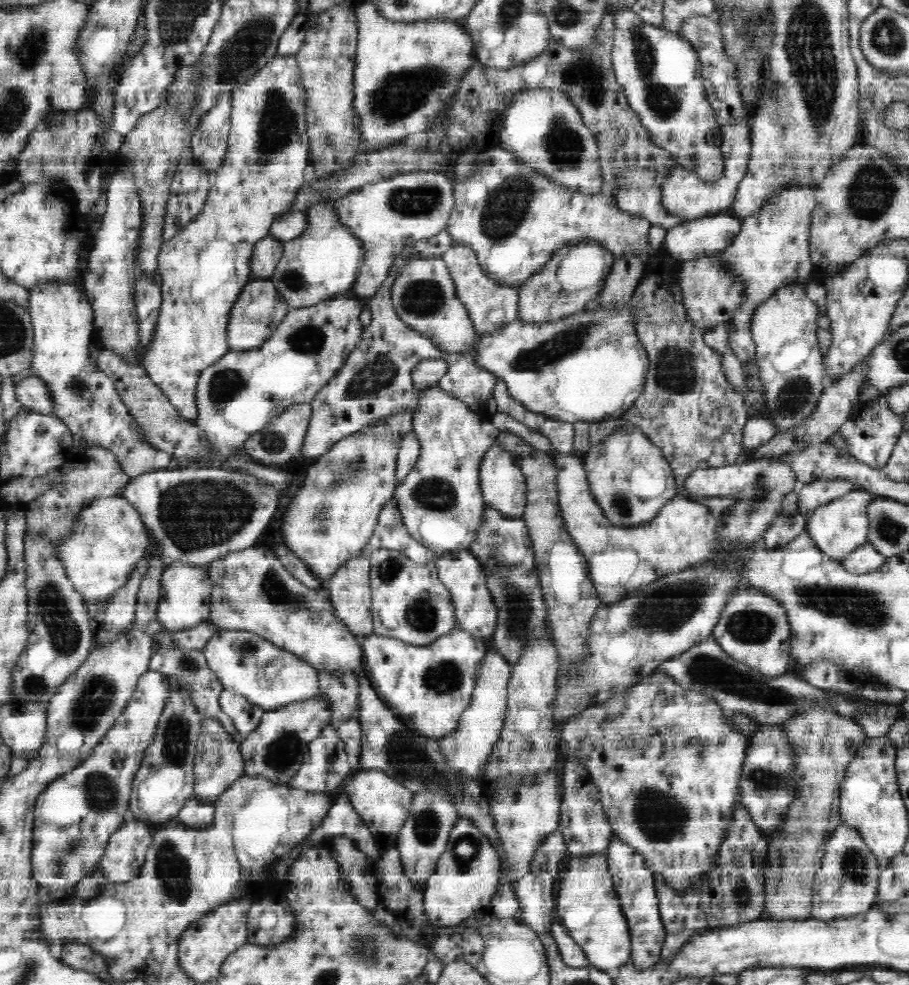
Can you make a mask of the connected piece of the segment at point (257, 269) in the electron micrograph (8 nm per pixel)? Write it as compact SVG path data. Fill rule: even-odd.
M268 234L254 247L251 264L252 279L269 279L282 258L282 242Z

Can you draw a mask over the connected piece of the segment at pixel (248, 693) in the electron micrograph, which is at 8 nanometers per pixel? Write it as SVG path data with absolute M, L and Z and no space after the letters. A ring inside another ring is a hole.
M219 629L202 651L208 666L216 673L224 689L237 692L266 711L279 709L294 702L310 700L311 697L320 694L319 671L312 664L302 660L295 653L280 650L280 647L256 635L255 632ZM274 658L284 662L284 670L278 674L278 678L272 684L268 684L262 678L262 672L264 666Z

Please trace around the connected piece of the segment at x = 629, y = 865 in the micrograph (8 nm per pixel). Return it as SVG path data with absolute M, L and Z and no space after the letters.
M615 837L604 853L607 865L613 877L614 888L621 901L622 913L629 923L632 952L630 964L637 969L652 968L661 960L661 948L664 944L665 930L660 917L658 897L654 886L657 874L645 862L645 858L632 846L621 842Z

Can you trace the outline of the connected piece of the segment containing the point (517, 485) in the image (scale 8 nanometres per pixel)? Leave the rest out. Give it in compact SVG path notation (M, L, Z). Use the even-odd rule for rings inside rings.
M496 442L486 452L481 462L480 485L485 504L499 510L507 517L522 517L527 505L527 486L522 467L512 458L510 449L500 447Z

